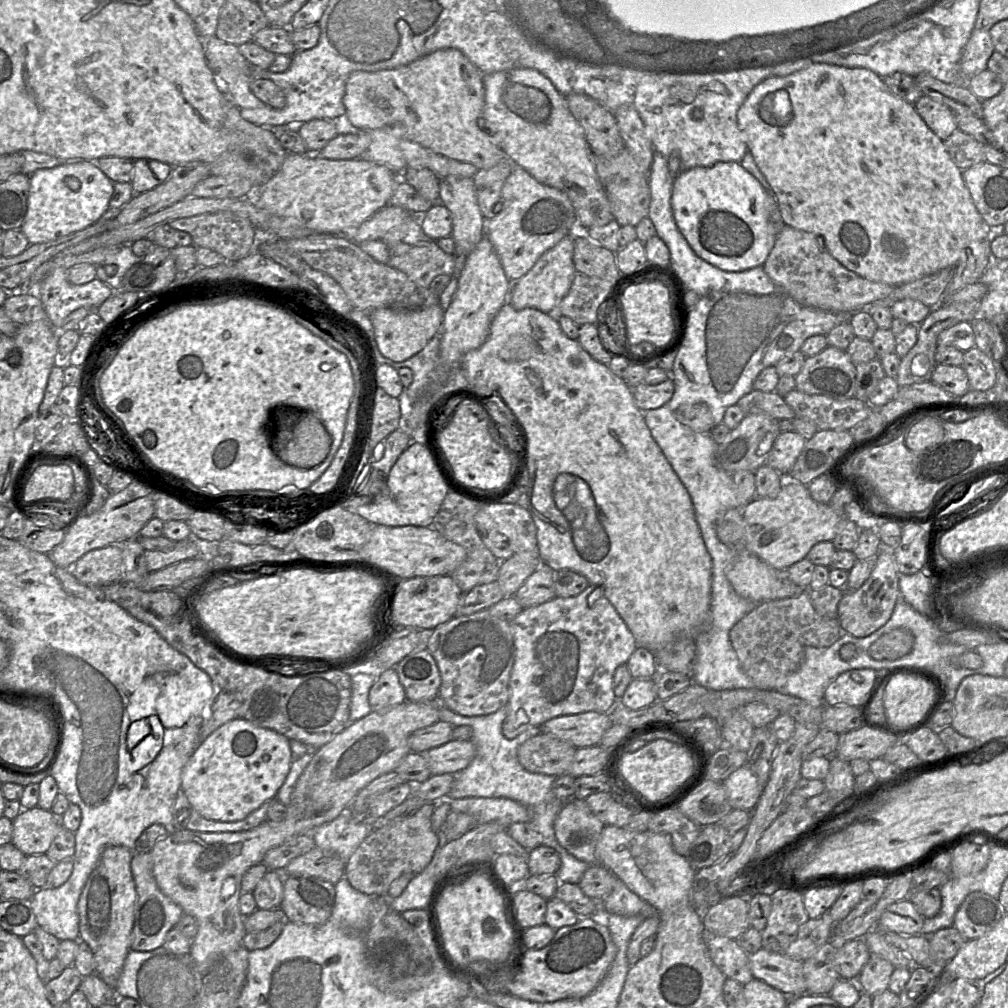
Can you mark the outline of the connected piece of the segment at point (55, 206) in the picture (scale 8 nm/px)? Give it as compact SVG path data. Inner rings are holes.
M82 158L65 161L53 168L38 169L30 175L29 180L27 212L19 229L30 244L53 241L92 225L108 210L114 190L113 182L96 165ZM69 177L77 179L79 184L70 182Z

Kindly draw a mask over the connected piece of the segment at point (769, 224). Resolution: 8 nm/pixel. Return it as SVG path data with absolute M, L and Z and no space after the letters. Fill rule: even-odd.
M738 162L681 171L674 178L671 206L677 227L693 251L728 272L763 266L784 226L775 195L769 195Z

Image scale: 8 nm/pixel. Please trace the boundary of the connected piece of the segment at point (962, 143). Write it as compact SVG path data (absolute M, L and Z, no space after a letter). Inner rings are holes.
M956 129L944 144L953 162L961 170L985 161L984 144L960 129Z

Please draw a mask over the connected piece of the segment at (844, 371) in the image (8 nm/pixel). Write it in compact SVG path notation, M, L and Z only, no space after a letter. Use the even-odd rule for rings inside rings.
M833 346L812 357L807 357L802 369L795 376L796 389L808 395L825 395L837 400L855 397L856 365L848 353Z

